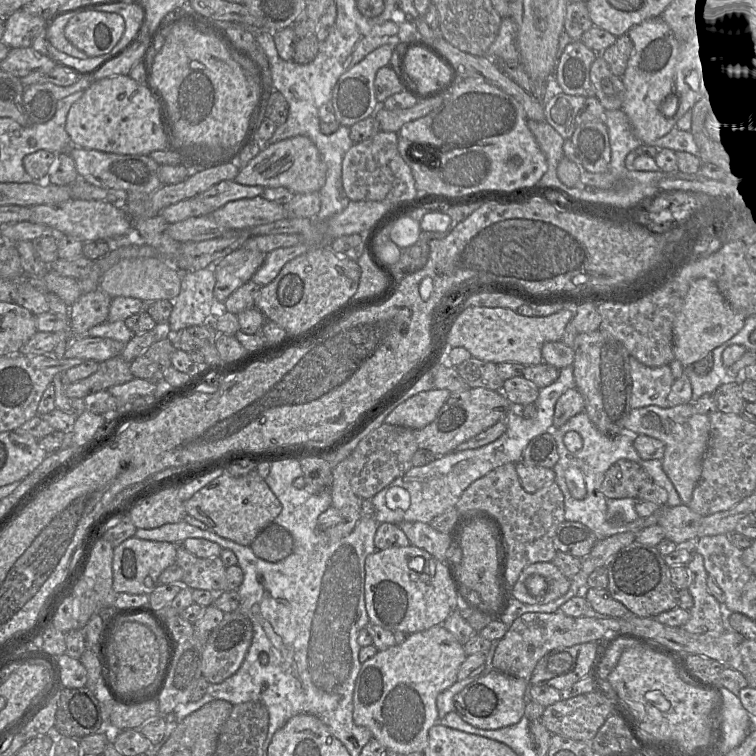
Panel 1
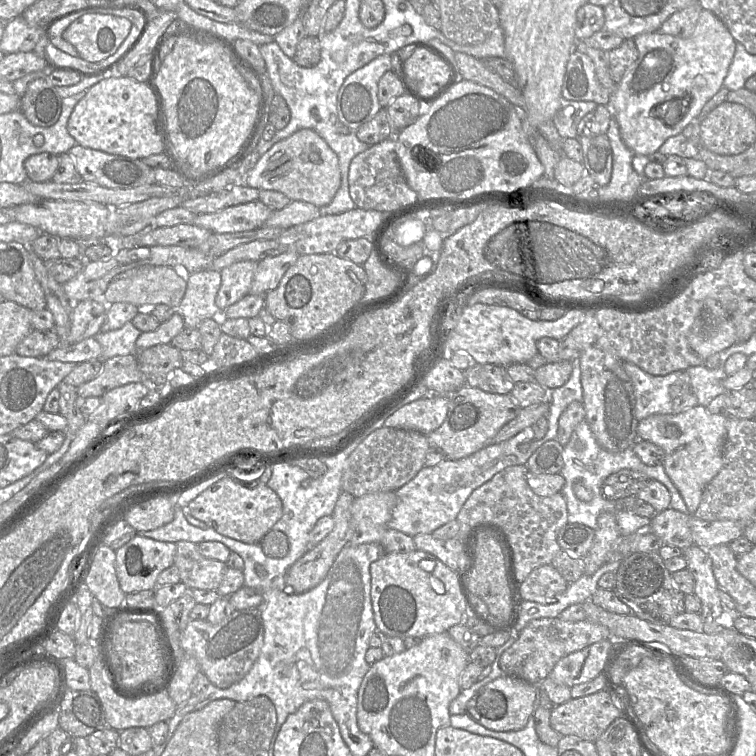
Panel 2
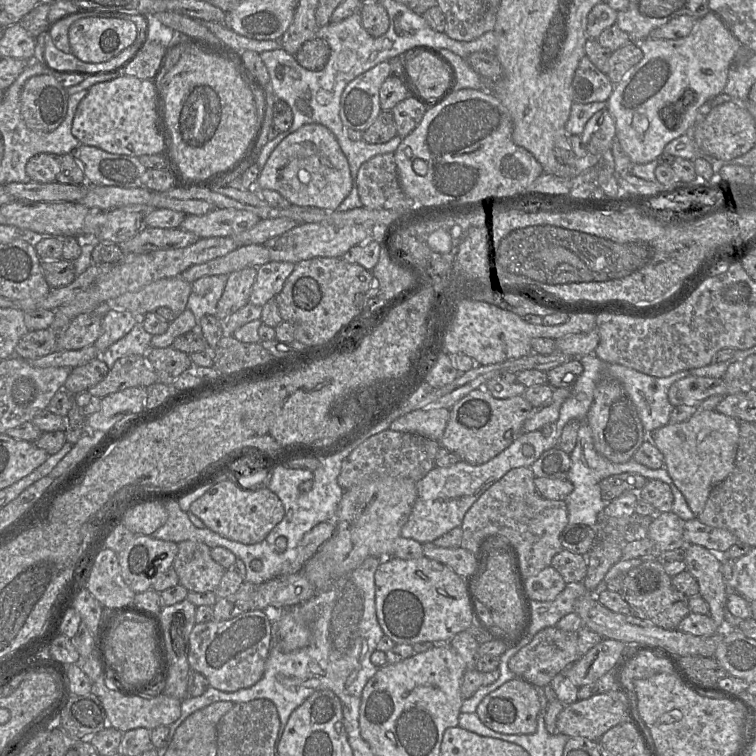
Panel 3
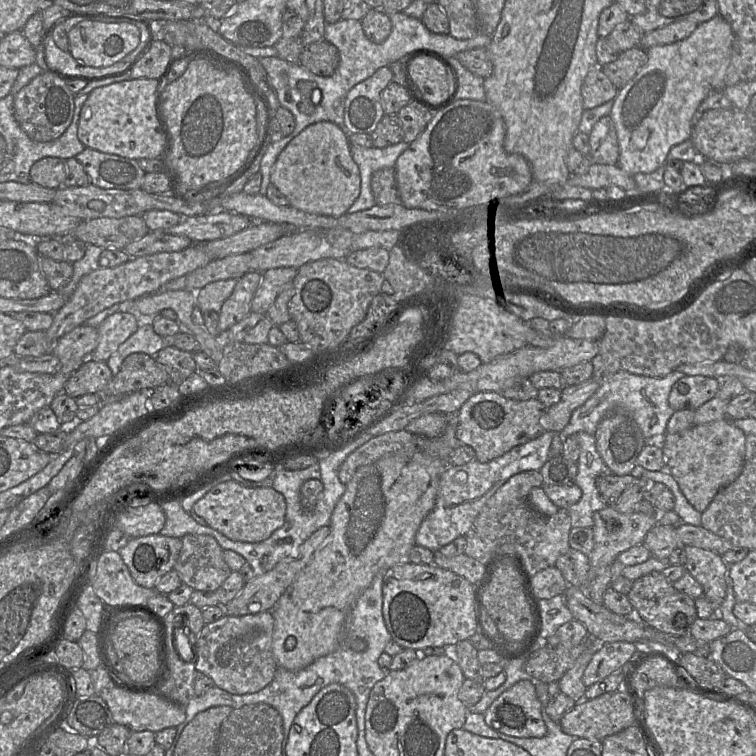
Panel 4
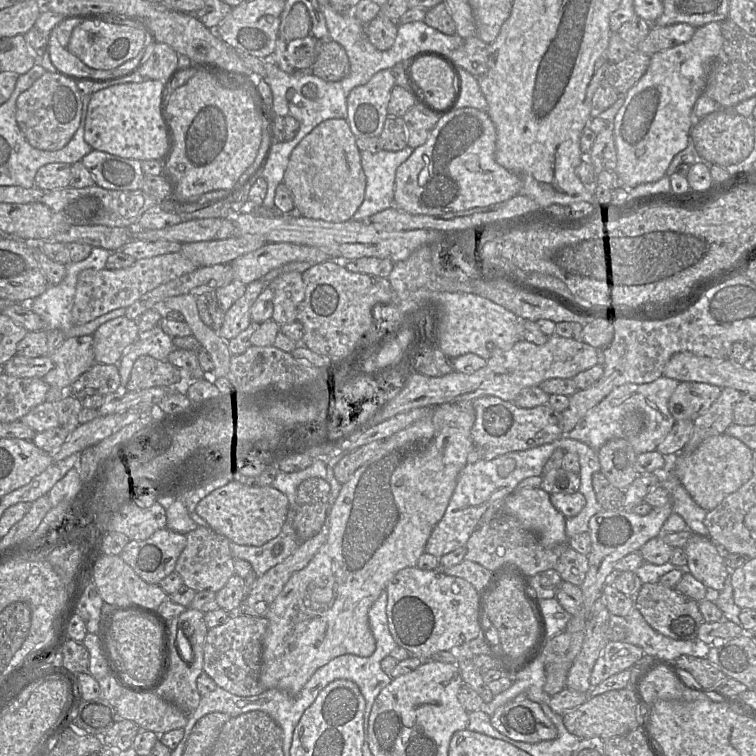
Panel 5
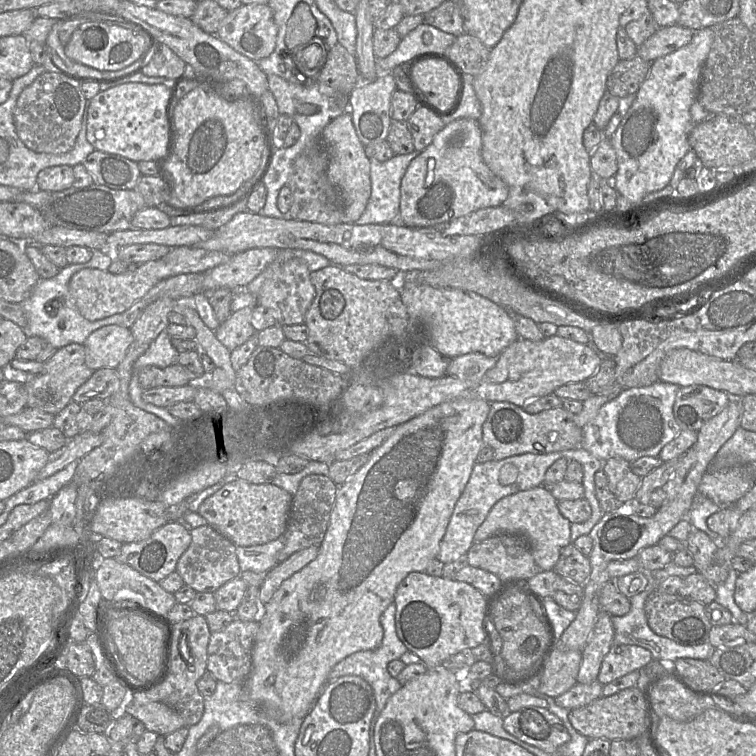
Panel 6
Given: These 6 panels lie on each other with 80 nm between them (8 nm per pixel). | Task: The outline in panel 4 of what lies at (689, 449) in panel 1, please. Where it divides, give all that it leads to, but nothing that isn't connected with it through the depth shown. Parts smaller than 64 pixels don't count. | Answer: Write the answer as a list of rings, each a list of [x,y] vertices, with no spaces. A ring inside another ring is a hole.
[[[725,418],[694,425],[676,434],[664,434],[662,451],[670,474],[689,503],[701,514],[715,495],[741,474],[745,460],[745,433]]]

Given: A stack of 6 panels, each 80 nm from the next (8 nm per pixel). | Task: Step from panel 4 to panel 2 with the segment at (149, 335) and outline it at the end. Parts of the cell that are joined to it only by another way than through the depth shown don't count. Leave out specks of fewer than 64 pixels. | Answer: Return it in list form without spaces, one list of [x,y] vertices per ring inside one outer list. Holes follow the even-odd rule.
[[[127,322],[118,330],[99,332],[94,338],[102,348],[101,360],[137,354],[136,341],[140,335],[141,332],[131,322]]]

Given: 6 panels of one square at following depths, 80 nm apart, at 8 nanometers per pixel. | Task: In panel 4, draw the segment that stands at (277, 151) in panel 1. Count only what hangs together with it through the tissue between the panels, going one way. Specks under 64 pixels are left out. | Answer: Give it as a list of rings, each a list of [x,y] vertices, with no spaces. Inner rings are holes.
[[[335,123],[311,124],[280,153],[271,174],[274,185],[293,207],[311,214],[339,217],[346,214],[361,191],[359,167],[354,161],[348,135]]]

